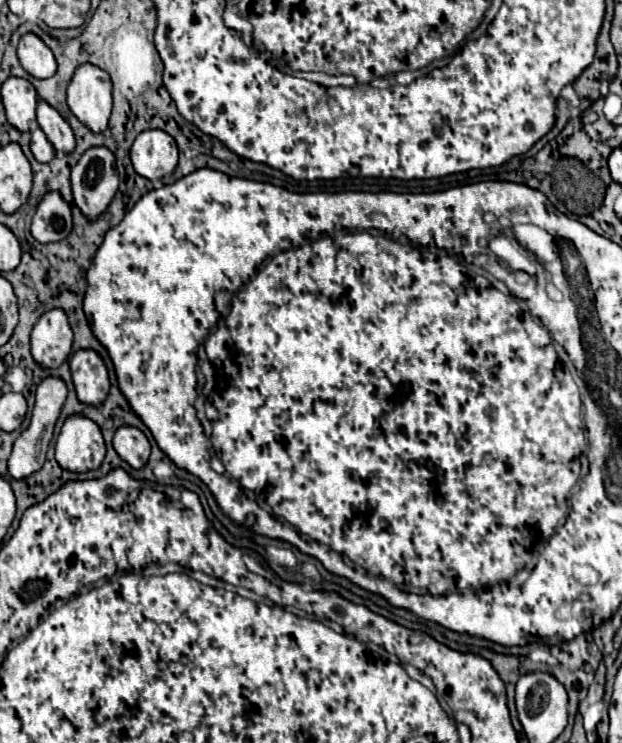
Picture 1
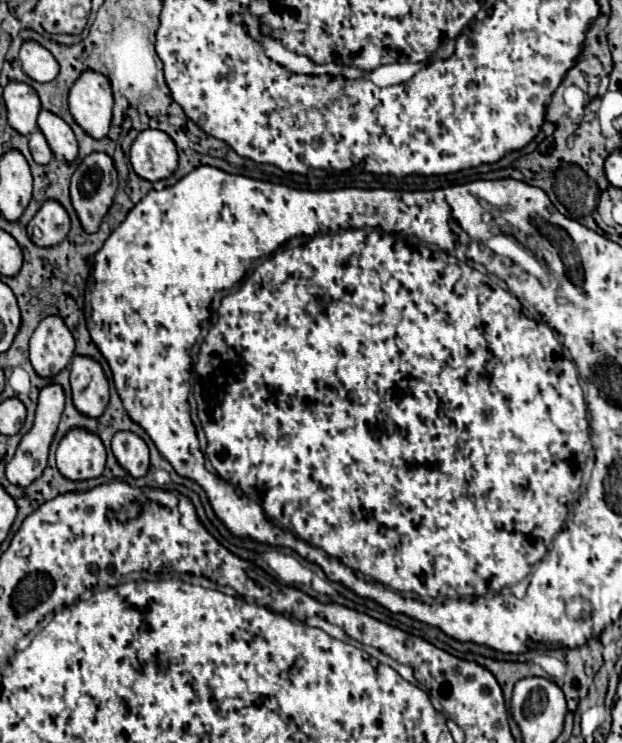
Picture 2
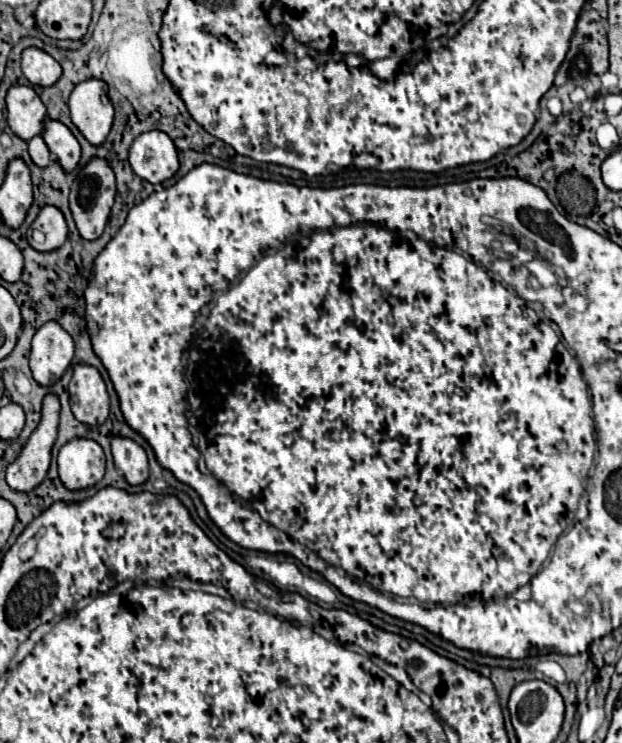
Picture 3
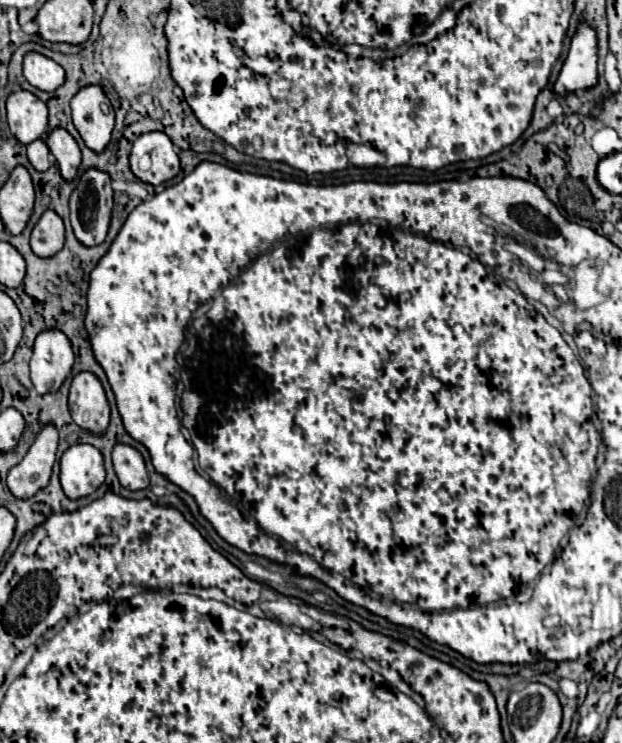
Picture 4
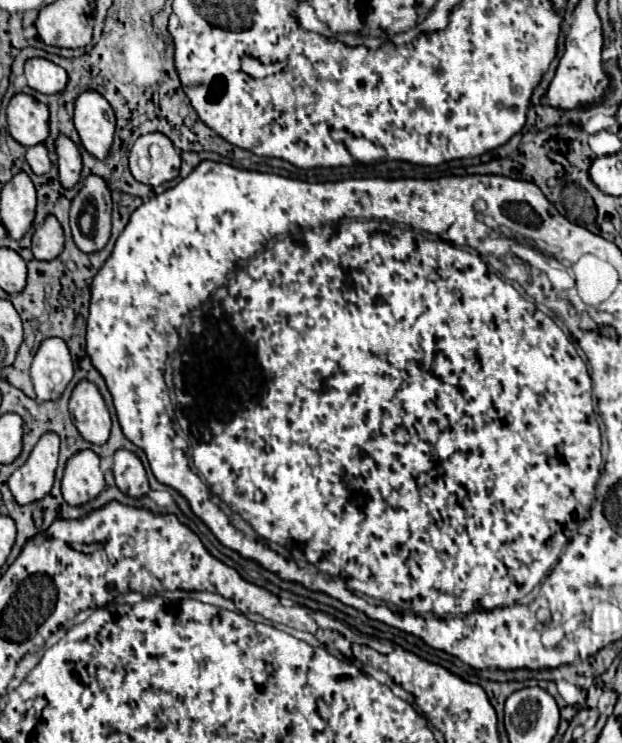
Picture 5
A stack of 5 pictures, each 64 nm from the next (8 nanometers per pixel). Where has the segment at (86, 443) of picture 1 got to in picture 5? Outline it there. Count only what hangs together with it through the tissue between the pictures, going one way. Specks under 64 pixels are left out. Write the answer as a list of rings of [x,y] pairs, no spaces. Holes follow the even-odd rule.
[[[84,450],[72,456],[72,460],[68,460],[66,464],[64,478],[62,478],[62,496],[68,502],[68,506],[88,504],[90,500],[96,500],[102,490],[104,490],[104,474],[100,470],[100,458],[92,450]]]

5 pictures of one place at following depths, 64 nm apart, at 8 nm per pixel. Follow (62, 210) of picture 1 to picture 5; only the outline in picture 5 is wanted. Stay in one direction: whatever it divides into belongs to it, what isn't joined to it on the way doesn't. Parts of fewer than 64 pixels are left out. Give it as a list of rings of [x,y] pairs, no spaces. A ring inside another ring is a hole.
[[[48,216],[32,236],[32,254],[36,260],[54,260],[64,250],[64,234],[60,222],[54,216]]]

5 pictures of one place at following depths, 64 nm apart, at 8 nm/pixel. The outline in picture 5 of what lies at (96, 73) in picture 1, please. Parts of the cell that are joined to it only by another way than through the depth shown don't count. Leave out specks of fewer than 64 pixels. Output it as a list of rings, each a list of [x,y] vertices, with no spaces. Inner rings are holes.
[[[84,92],[76,98],[74,124],[84,148],[104,160],[110,154],[116,118],[110,104],[98,92]]]

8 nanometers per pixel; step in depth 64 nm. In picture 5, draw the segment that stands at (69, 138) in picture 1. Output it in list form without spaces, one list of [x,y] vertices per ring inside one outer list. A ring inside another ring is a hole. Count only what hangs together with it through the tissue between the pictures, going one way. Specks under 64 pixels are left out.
[[[60,136],[56,140],[56,152],[58,152],[58,174],[60,174],[60,184],[70,190],[76,186],[76,182],[80,180],[80,172],[82,172],[82,158],[80,152],[76,148],[76,144],[72,140],[68,140],[66,136]]]

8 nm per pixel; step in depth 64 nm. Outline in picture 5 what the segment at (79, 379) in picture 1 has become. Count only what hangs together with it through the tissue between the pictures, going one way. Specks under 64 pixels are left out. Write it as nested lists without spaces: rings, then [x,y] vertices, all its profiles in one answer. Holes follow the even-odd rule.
[[[80,382],[70,398],[70,416],[80,436],[94,444],[102,446],[110,436],[110,414],[108,408],[92,382]]]

